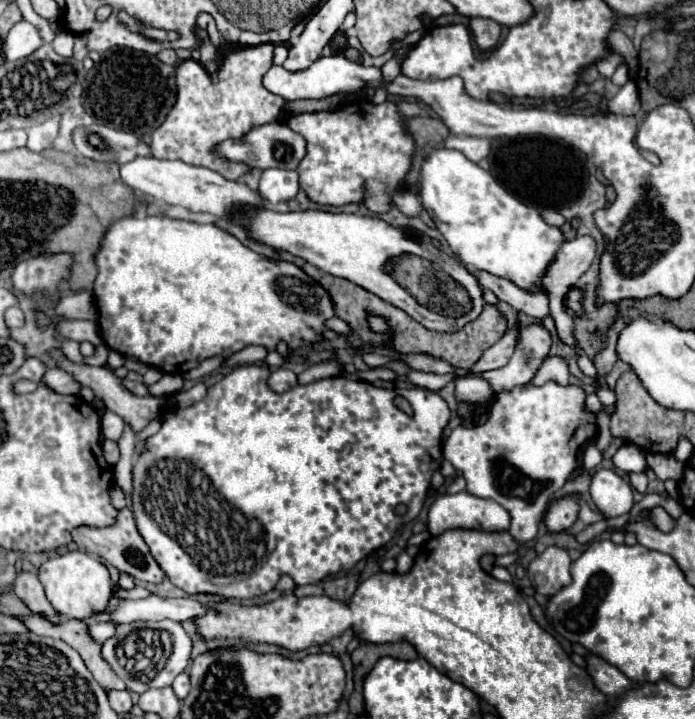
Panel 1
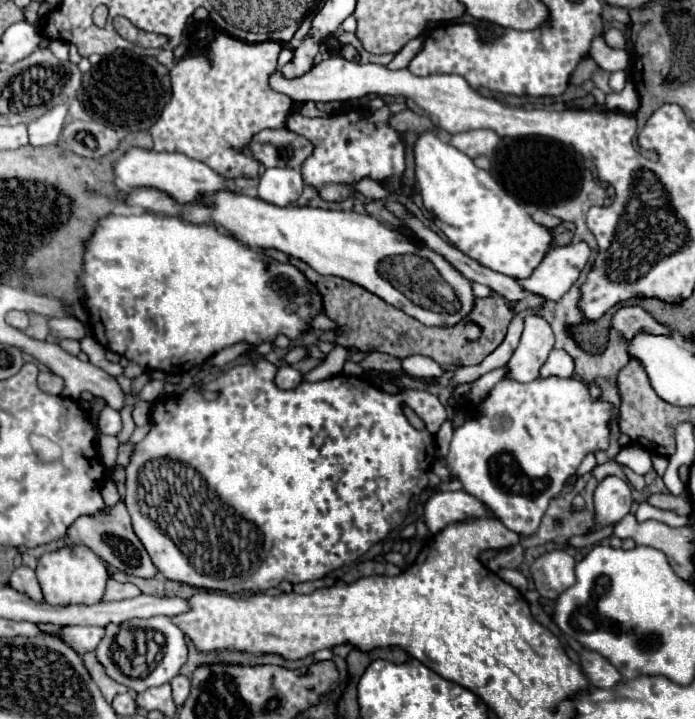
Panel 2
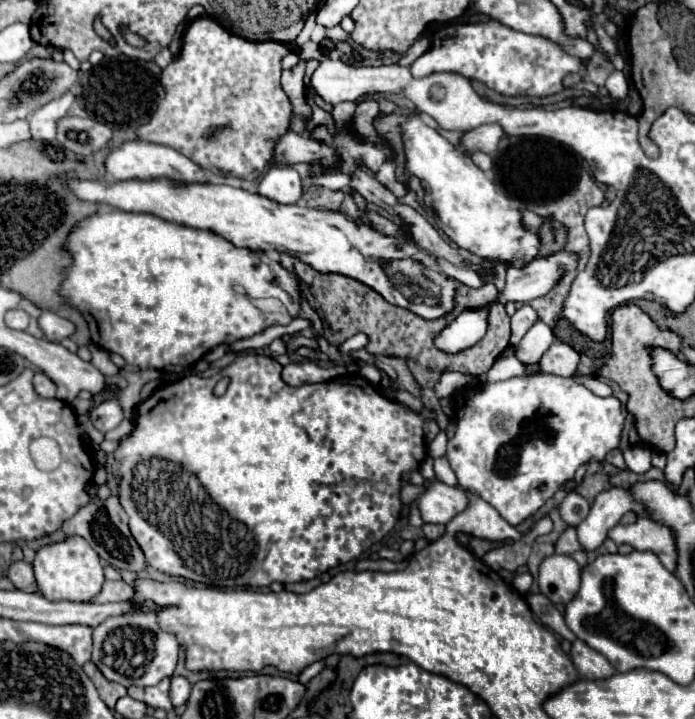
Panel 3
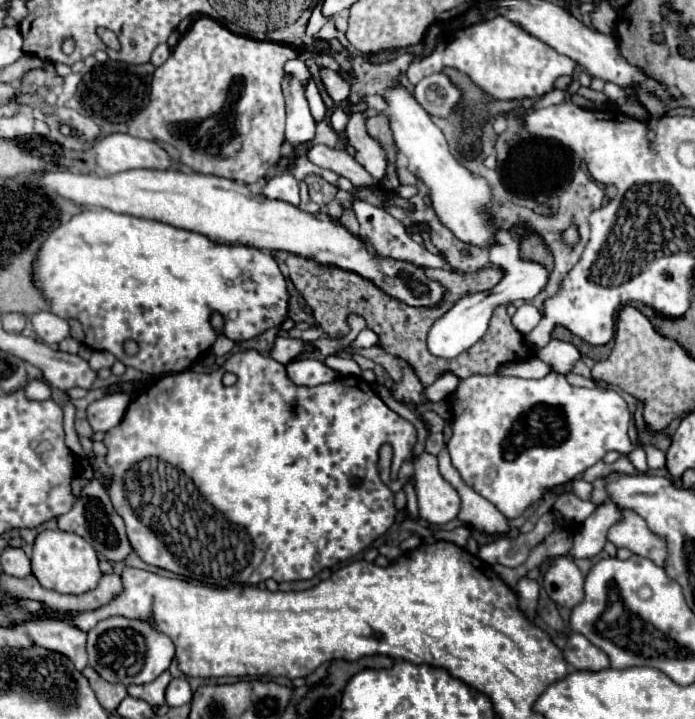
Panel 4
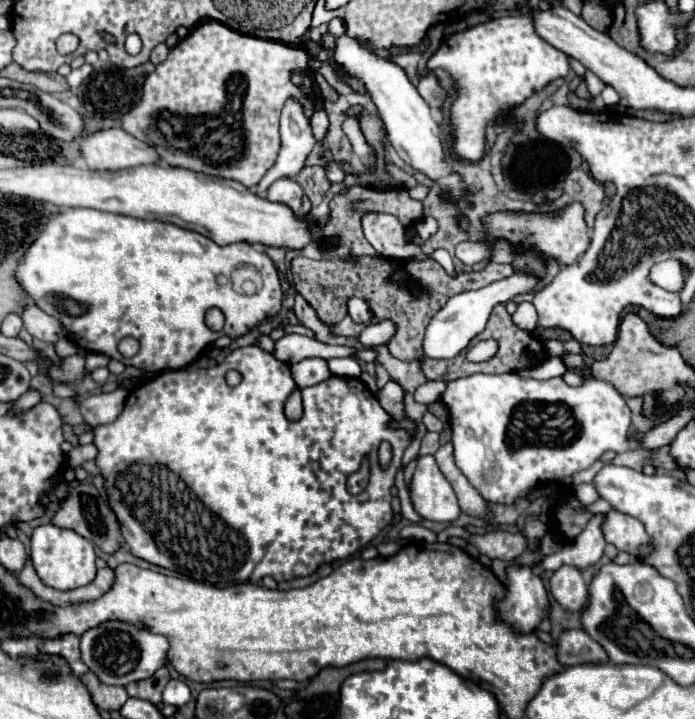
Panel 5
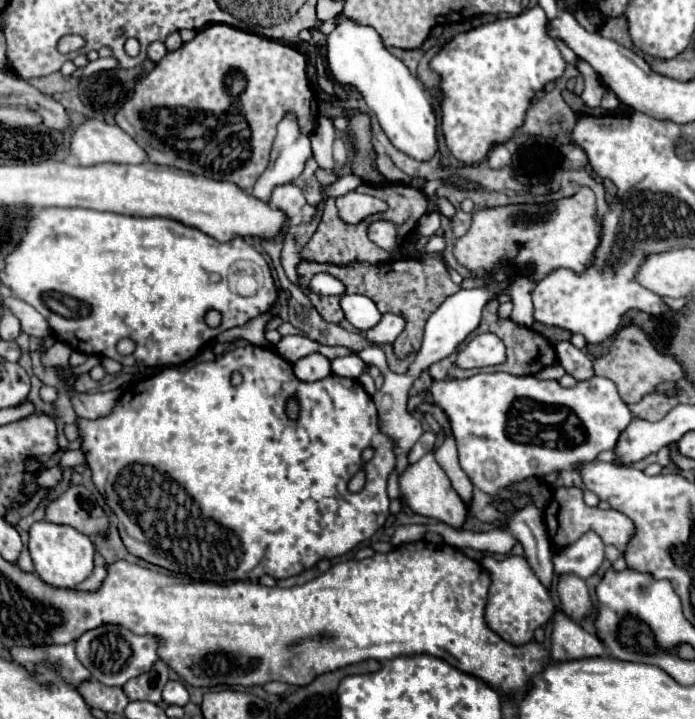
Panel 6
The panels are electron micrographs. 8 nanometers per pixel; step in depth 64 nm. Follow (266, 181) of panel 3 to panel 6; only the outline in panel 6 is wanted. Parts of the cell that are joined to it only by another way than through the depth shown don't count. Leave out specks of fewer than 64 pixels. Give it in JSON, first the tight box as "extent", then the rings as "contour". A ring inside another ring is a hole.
{"extent":[270,184,306,238],"contour":[[[280,184],[272,190],[272,196],[270,196],[270,204],[274,208],[280,208],[288,214],[288,224],[286,237],[288,238],[288,232],[290,232],[290,222],[303,222],[302,221],[302,206],[306,204],[304,200],[304,194],[302,190],[296,186],[296,184]]]}

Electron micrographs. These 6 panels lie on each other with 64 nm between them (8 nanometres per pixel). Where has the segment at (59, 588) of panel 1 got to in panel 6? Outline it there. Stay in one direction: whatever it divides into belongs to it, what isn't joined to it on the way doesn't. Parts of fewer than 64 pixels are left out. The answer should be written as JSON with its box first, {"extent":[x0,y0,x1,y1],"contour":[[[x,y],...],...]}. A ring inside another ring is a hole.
{"extent":[28,522,94,588],"contour":[[[36,522],[30,528],[28,542],[30,556],[34,560],[36,574],[54,588],[76,588],[94,572],[94,544],[88,536],[80,534],[72,526],[56,526],[52,522]]]}

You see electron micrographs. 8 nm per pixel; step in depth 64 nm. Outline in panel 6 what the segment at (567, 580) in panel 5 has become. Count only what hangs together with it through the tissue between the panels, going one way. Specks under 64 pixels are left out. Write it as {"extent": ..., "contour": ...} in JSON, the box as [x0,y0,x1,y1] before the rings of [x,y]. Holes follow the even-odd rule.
{"extent":[554,574,592,618],"contour":[[[560,574],[554,590],[560,598],[564,614],[568,614],[570,618],[584,618],[588,614],[592,602],[582,578],[578,578],[576,574]]]}

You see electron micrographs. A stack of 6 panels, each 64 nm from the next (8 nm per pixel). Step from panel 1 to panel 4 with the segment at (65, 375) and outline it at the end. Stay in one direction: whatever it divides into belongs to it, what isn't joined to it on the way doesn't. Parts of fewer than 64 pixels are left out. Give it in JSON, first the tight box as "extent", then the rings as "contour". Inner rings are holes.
{"extent":[28,378,52,400],"contour":[[[32,378],[28,384],[28,398],[48,400],[48,398],[52,398],[52,388],[48,386],[48,382],[44,382],[40,378]]]}

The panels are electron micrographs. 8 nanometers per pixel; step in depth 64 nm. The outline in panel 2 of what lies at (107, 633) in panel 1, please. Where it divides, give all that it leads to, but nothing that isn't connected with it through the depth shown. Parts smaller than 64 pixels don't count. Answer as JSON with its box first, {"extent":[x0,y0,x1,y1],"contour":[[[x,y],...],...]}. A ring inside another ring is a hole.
{"extent":[60,626,104,654],"contour":[[[68,626],[62,628],[60,638],[68,642],[78,654],[86,654],[88,650],[94,650],[100,640],[104,638],[104,628],[100,626]]]}

